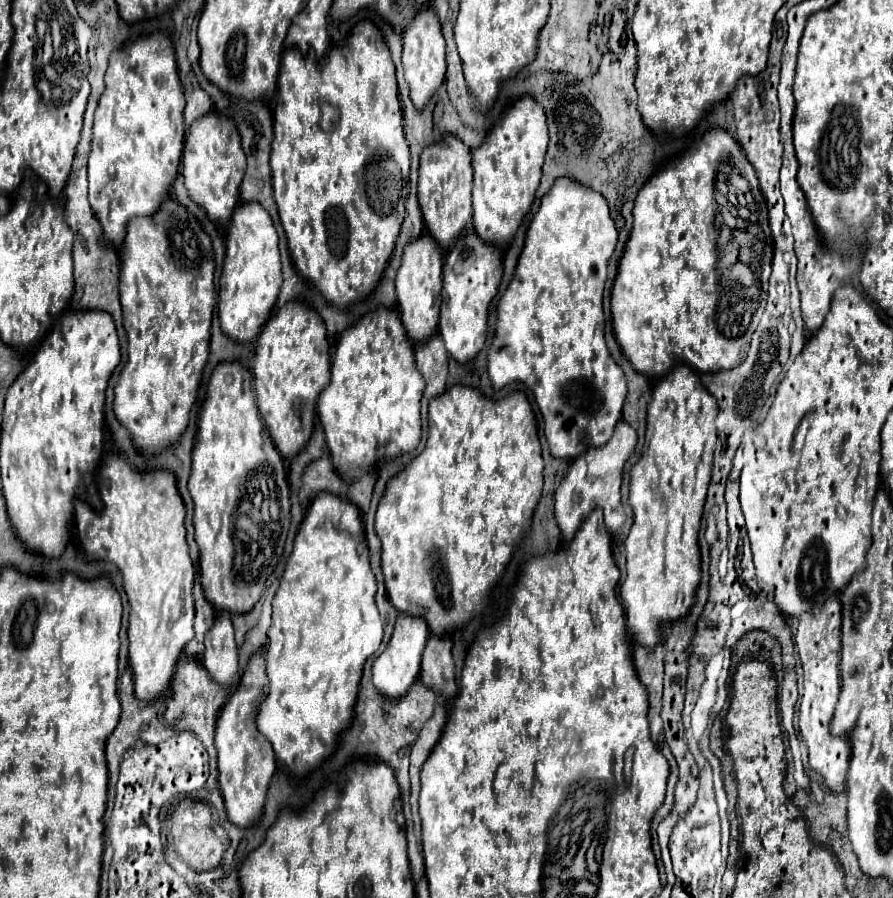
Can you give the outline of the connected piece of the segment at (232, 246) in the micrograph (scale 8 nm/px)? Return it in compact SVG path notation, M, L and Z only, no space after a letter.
M241 203L233 211L227 229L225 265L219 279L217 313L221 321L221 331L239 343L253 341L271 315L271 309L279 295L279 287L281 259L273 221L261 203Z

